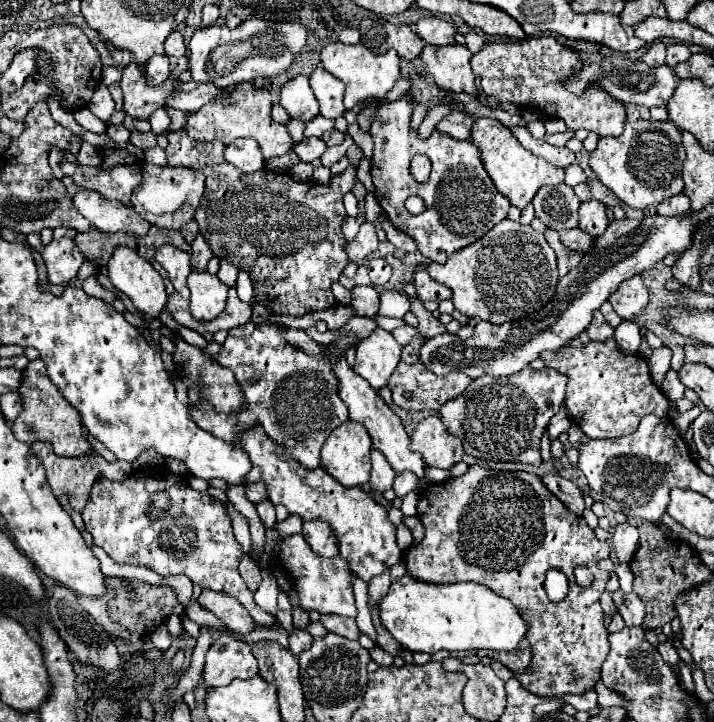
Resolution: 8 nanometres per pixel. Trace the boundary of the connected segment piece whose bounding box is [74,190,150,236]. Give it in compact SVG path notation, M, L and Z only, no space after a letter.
M84 190L74 196L76 210L88 218L98 230L102 232L134 232L138 236L144 236L150 228L138 212L134 212L132 206L122 206L116 200L106 200L94 190Z

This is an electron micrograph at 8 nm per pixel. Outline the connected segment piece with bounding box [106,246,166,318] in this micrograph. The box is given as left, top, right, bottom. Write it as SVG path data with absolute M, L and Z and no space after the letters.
M118 246L106 268L112 284L124 292L140 312L156 318L164 310L164 280L148 260L140 258L128 246Z

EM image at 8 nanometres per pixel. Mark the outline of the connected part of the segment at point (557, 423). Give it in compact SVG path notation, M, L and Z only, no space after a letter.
M562 404L562 408L558 410L558 414L550 420L550 426L548 426L548 434L550 434L550 440L558 438L562 432L566 432L574 422L570 420L570 414L566 412L566 404Z

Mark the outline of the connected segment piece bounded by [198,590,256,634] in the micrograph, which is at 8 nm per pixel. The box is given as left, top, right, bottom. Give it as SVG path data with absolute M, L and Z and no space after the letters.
M204 590L198 602L202 604L202 608L216 614L236 634L248 634L256 626L252 616L246 614L246 608L242 608L242 604L238 604L238 600L234 600L232 596L214 590Z

